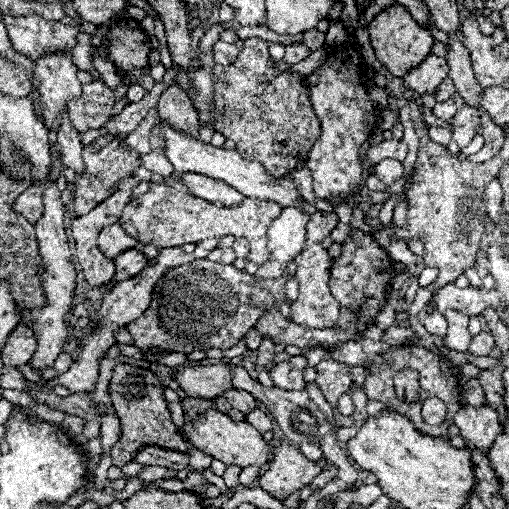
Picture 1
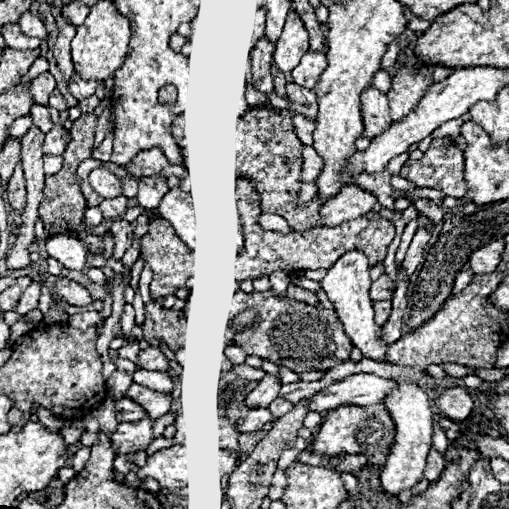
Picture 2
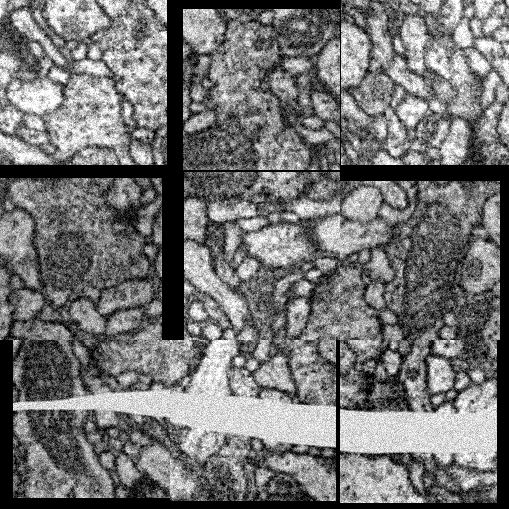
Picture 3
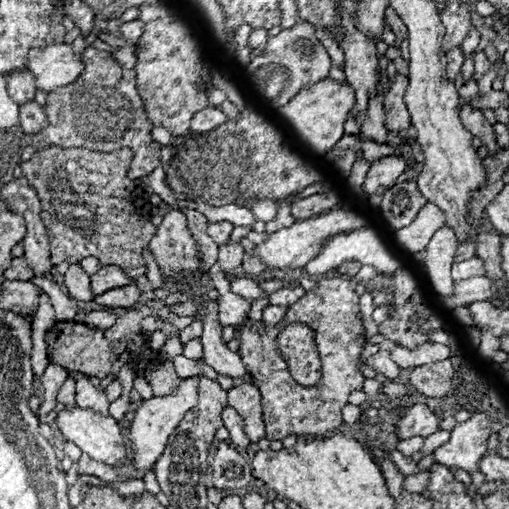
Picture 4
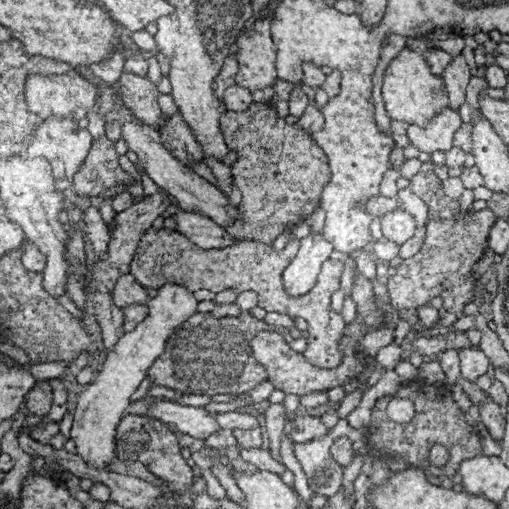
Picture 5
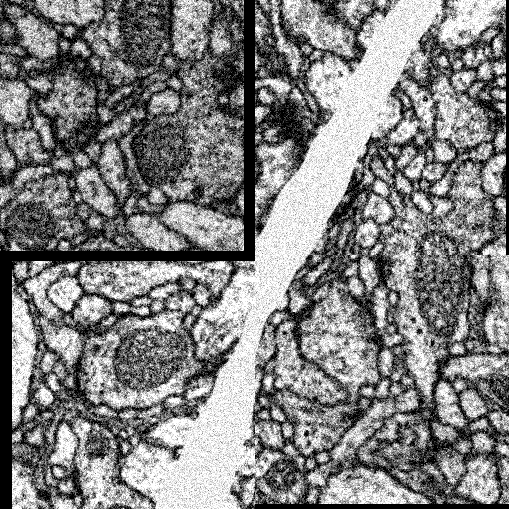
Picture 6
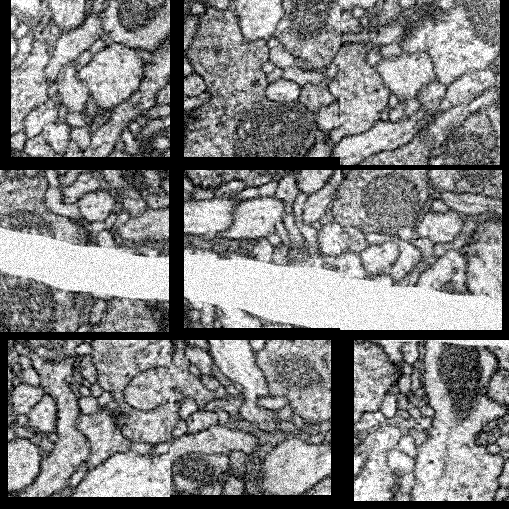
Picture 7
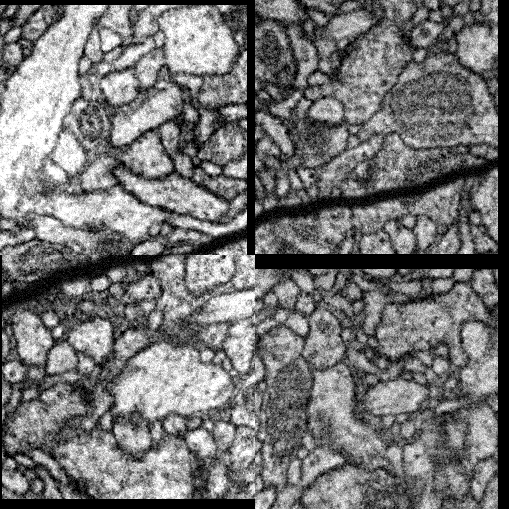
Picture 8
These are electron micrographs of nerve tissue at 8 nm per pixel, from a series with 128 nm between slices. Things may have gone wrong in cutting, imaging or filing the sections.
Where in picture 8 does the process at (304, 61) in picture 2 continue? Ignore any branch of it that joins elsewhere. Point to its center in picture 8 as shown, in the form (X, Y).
(326, 110)

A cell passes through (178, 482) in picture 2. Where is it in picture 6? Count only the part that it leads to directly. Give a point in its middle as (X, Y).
(153, 471)

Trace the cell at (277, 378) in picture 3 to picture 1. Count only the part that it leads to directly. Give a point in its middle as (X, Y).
(315, 308)

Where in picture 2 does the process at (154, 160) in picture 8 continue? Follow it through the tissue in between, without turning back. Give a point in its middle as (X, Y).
(104, 184)

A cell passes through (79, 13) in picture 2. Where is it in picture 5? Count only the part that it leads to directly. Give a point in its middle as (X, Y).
(439, 61)

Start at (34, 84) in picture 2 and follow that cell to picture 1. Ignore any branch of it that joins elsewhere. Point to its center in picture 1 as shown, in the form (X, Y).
(447, 90)

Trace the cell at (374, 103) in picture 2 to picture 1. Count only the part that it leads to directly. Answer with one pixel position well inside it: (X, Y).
(176, 108)

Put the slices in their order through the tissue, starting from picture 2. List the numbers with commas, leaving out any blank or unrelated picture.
2, 5, 1, 6, 7, 3, 4, 8

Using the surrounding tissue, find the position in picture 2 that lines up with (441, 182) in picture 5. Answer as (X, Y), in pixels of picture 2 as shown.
(71, 129)

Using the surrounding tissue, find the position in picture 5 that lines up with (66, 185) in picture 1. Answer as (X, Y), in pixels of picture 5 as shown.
(75, 236)

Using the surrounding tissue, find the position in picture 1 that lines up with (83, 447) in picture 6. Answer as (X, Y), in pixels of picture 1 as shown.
(120, 392)

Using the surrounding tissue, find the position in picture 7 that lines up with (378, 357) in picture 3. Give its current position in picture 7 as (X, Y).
(105, 395)

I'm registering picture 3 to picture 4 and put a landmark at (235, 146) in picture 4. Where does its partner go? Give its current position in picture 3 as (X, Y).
(235, 148)

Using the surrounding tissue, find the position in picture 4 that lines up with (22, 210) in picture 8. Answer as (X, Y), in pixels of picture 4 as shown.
(464, 292)

